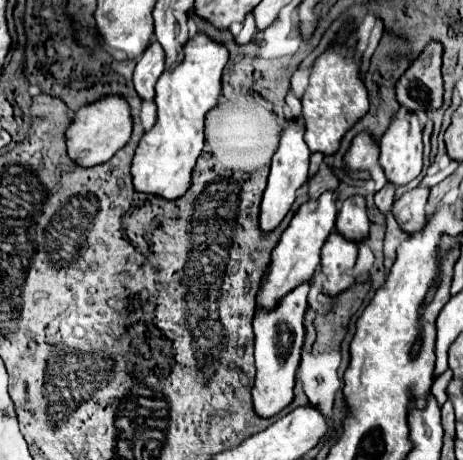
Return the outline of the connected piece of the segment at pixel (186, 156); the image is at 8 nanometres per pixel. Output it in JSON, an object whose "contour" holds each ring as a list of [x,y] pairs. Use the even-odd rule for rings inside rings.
{"contour":[[[197,34],[185,44],[185,58],[169,74],[161,74],[157,82],[157,122],[141,138],[133,162],[133,188],[143,194],[153,194],[163,200],[177,200],[185,196],[191,186],[195,162],[203,150],[205,114],[217,104],[221,94],[221,74],[229,60],[225,46],[211,42],[205,34]]]}

